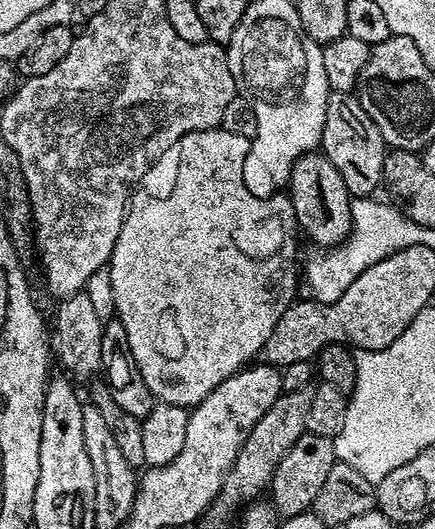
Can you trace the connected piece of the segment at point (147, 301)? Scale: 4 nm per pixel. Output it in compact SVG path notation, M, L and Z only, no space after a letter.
M223 129L191 131L183 135L178 144L180 160L176 163L176 180L173 181L168 195L162 199L147 199L146 196L140 195L141 193L133 194L124 216L122 233L118 233L118 241L112 250L107 270L112 282L114 315L122 321L126 329L132 356L140 369L142 381L148 386L153 397L161 402L173 403L185 409L201 403L214 388L222 385L222 381L229 379L245 365L251 364L261 354L263 345L272 334L279 318L297 298L295 259L298 228L292 200L280 193L269 199L254 197L250 190L246 189L246 185L243 184L243 162L246 161L251 143L251 139L238 137L238 133L230 133Z

